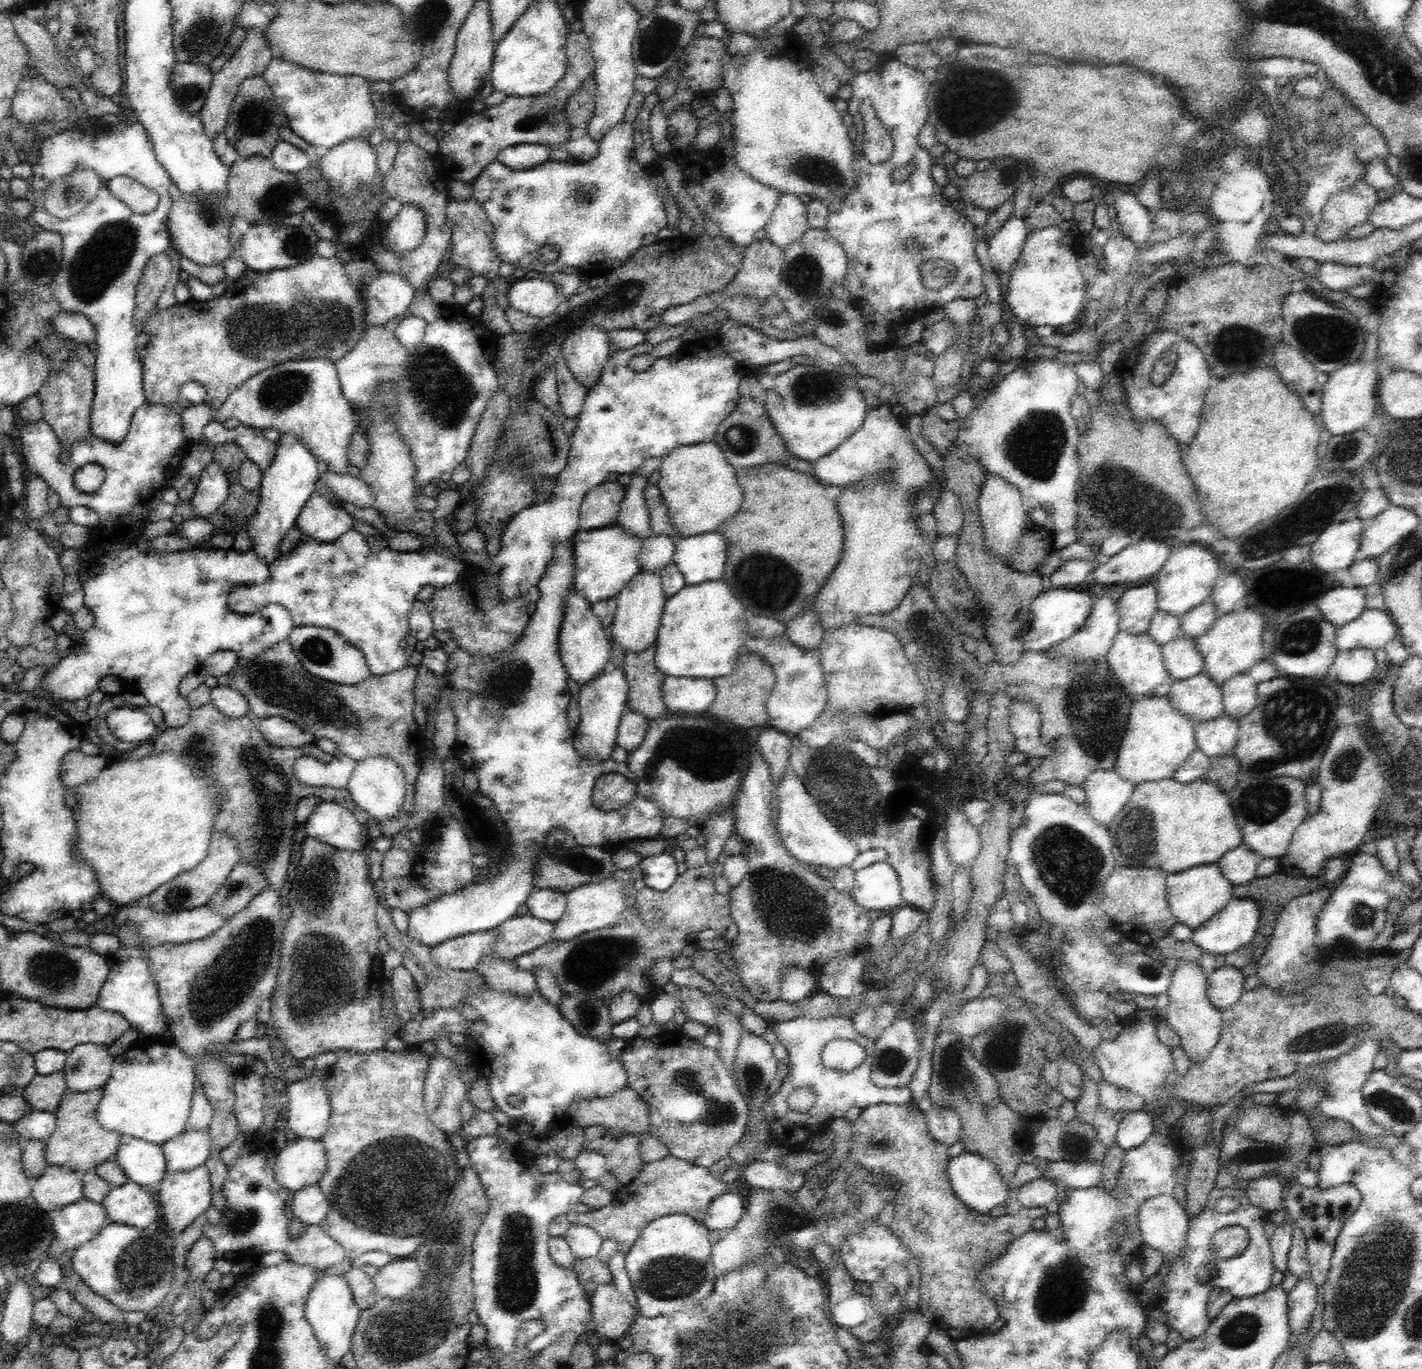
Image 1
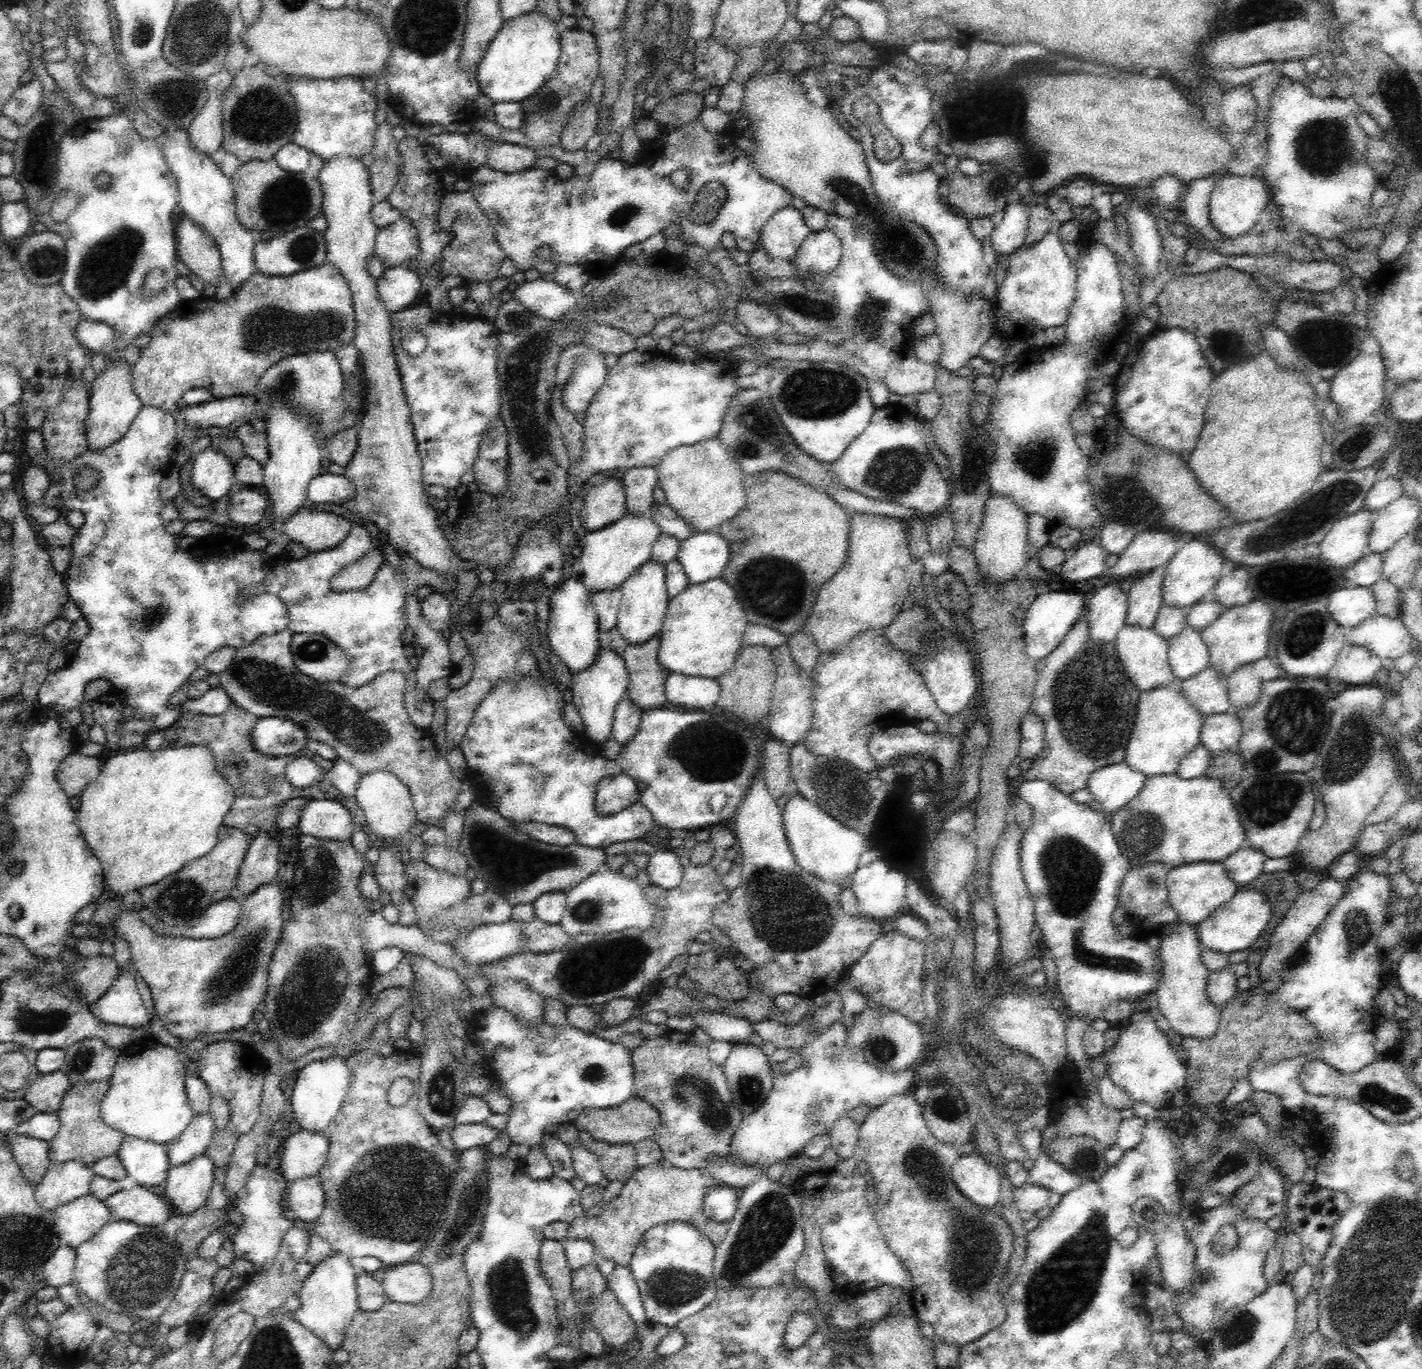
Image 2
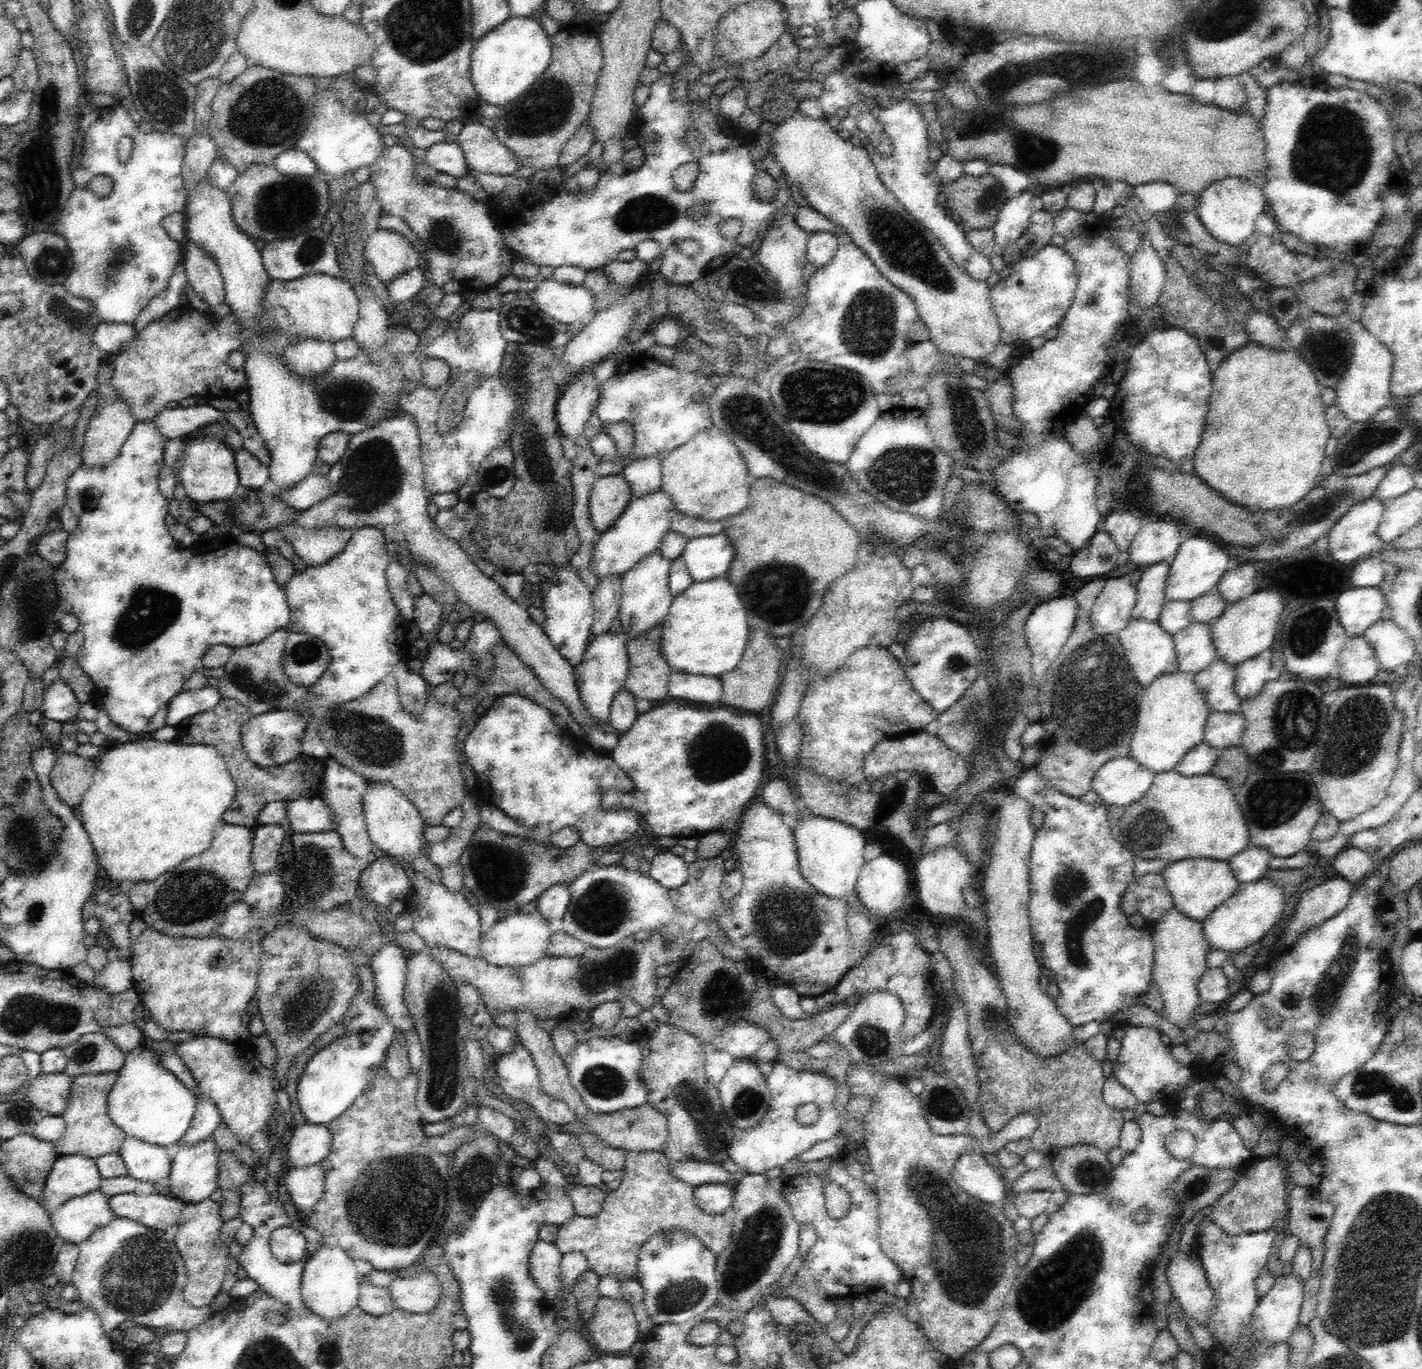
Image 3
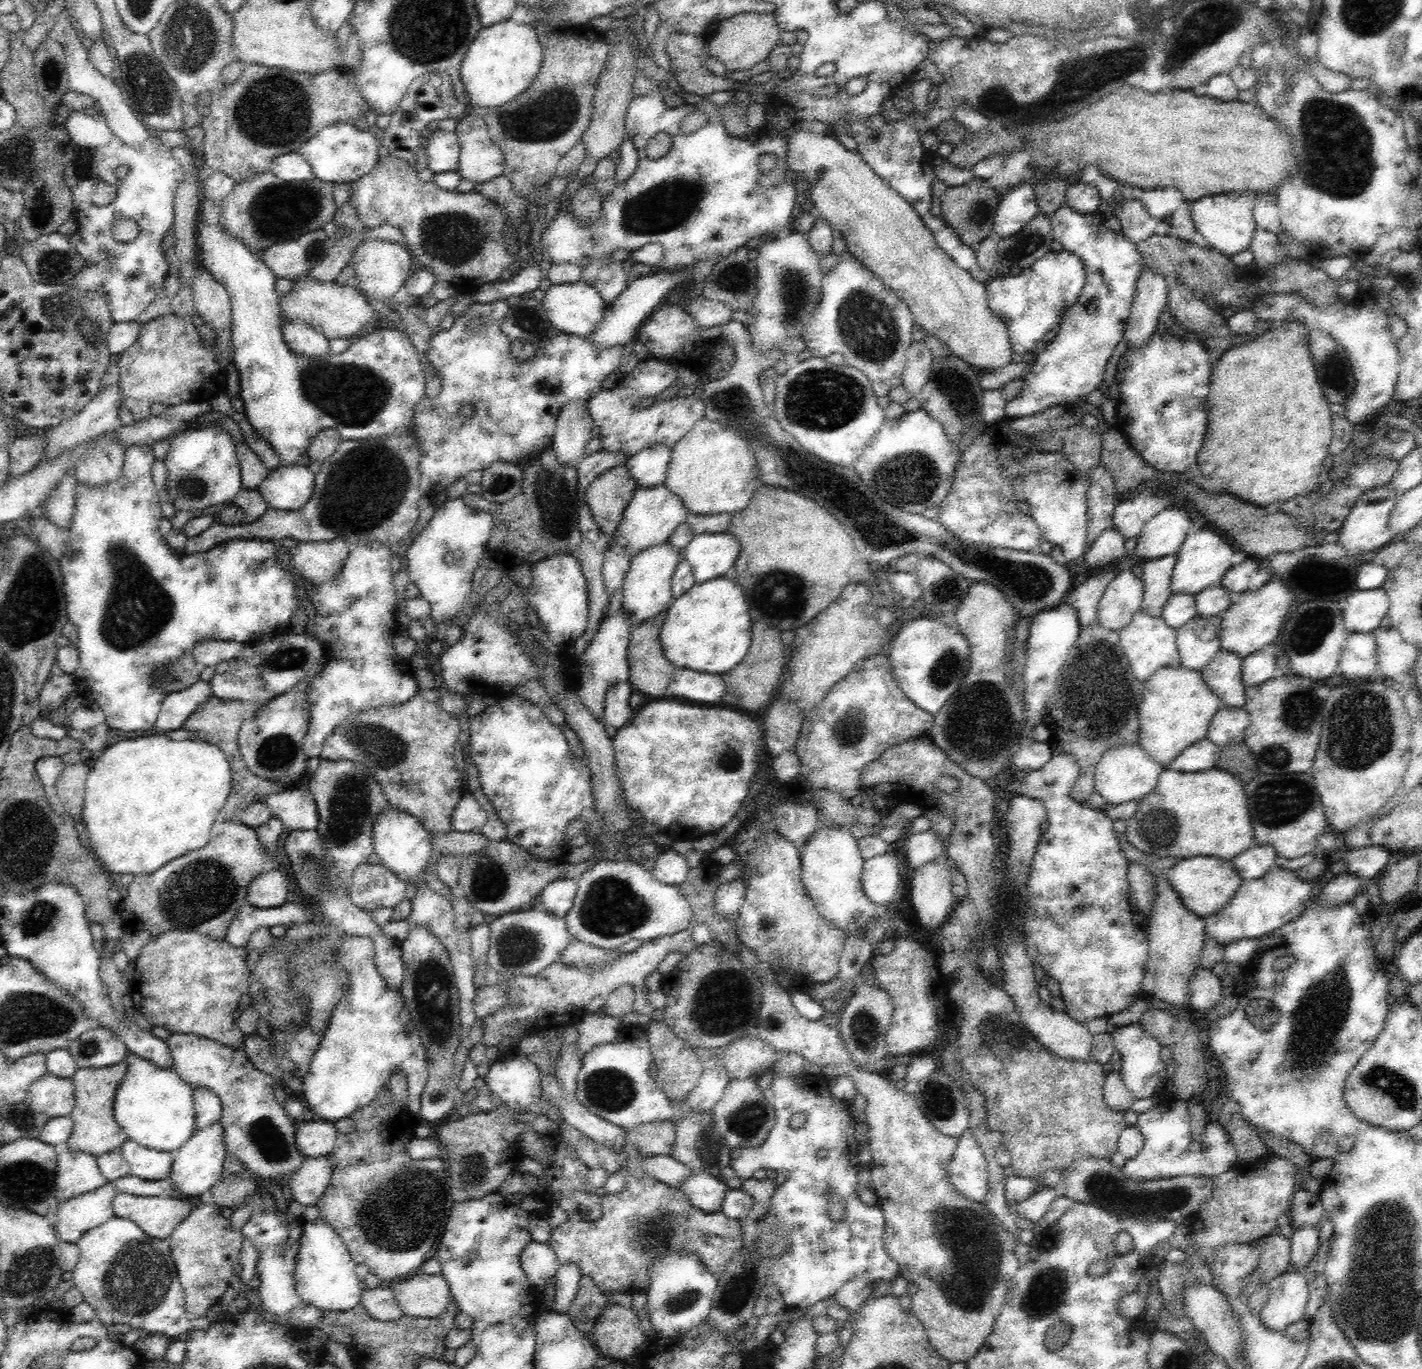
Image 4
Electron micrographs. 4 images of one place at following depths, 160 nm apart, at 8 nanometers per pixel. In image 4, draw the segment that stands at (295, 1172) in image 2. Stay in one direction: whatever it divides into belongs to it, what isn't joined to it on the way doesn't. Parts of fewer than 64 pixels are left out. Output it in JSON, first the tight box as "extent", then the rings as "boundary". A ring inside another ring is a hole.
{"extent":[296,1119,337,1158],"boundary":[[[322,1119],[305,1121],[296,1129],[296,1147],[304,1158],[327,1156],[334,1148],[337,1132],[332,1122],[322,1122]]]}

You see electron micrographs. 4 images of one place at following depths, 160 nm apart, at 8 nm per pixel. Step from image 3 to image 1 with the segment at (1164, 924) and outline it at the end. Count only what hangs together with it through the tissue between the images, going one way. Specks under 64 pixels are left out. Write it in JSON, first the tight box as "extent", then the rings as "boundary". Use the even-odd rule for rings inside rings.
{"extent":[1162,959,1222,1064],"boundary":[[[1179,959],[1177,967],[1173,970],[1170,988],[1165,993],[1168,996],[1169,1004],[1162,1011],[1165,1022],[1168,1023],[1180,1037],[1181,1047],[1191,1059],[1192,1064],[1202,1062],[1216,1043],[1220,1041],[1222,1032],[1222,1012],[1216,1009],[1207,996],[1208,981],[1202,968],[1197,962],[1190,962],[1186,959]]]}

